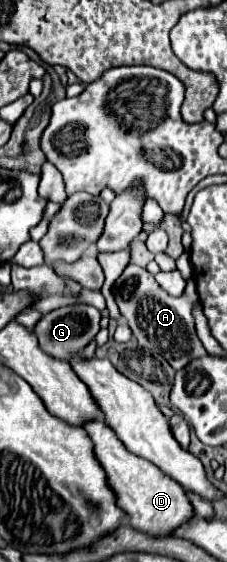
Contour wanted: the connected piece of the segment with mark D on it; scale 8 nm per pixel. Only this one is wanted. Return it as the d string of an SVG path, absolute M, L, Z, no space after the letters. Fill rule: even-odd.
M101 419L85 421L81 427L91 437L95 459L105 469L107 483L117 497L117 507L127 513L131 527L149 535L171 535L175 527L179 527L185 519L191 517L193 507L189 505L189 499L177 481L165 475L151 461L127 451L127 447L117 439L115 431L111 431Z

